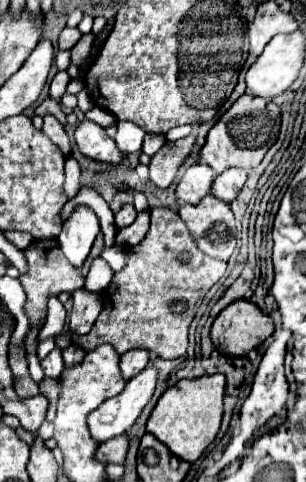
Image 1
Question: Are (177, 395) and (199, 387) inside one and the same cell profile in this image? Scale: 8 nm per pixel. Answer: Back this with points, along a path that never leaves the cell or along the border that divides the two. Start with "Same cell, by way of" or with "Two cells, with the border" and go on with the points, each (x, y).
Same cell, by way of (188, 394)

